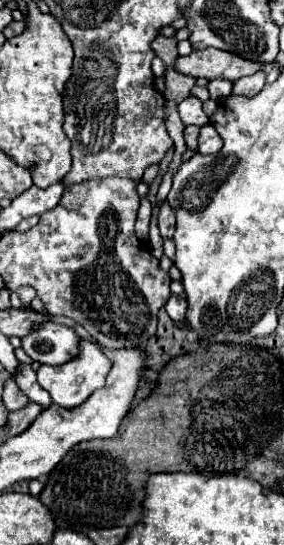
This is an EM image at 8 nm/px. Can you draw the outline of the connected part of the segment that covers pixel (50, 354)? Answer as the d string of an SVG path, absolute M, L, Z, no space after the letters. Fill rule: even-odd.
M50 321L50 325L42 325L42 329L34 329L34 333L22 339L24 351L44 365L62 365L78 357L80 337L74 329Z

